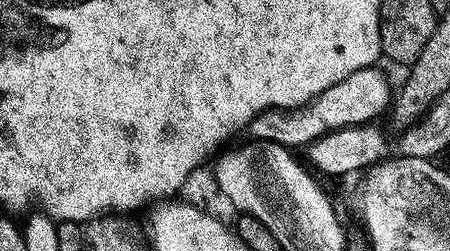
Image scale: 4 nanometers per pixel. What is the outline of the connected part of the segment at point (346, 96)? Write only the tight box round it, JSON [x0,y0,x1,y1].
[247,67,391,147]

